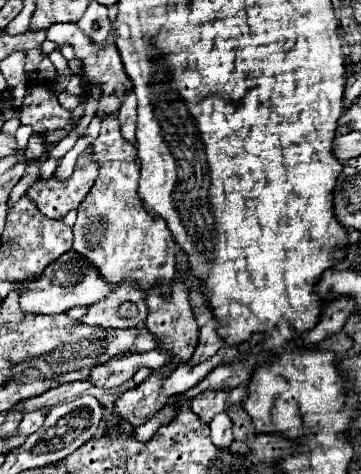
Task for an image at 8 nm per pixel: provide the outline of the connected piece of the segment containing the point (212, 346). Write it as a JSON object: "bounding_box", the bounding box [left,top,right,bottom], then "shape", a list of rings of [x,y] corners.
{"bounding_box":[191,320,225,366],"shape":[[[217,320],[207,322],[201,328],[201,336],[199,336],[199,344],[195,348],[195,354],[191,358],[191,366],[195,366],[195,362],[205,362],[207,358],[215,356],[219,352],[219,348],[225,346],[225,340],[219,338],[217,334]]]}

